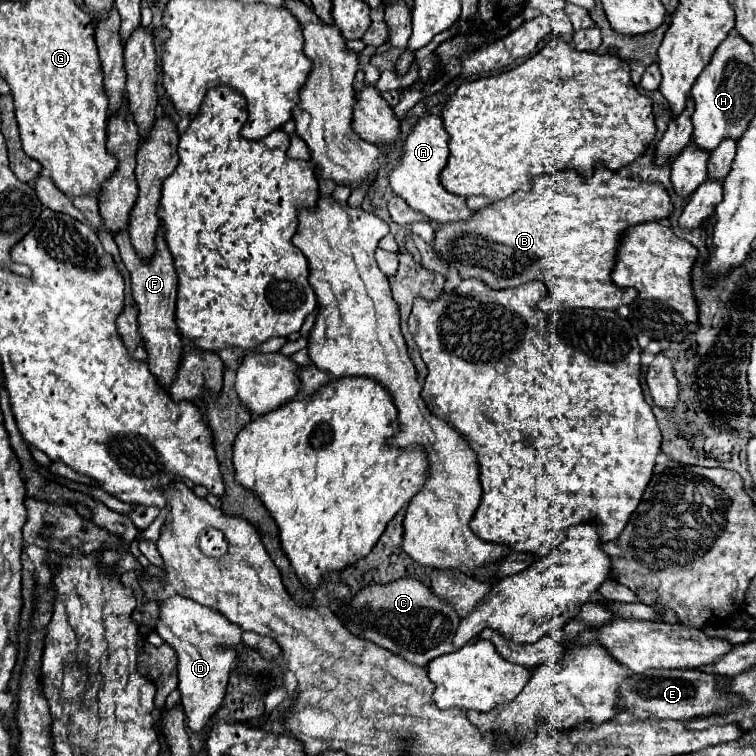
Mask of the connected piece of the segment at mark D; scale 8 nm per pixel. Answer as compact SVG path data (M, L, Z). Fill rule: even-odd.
M172 596L160 602L160 616L156 622L156 634L176 650L178 656L178 690L182 694L182 708L188 726L200 732L210 716L220 708L232 664L236 660L234 648L242 644L242 628L226 620L220 612L206 606L198 606L190 598Z

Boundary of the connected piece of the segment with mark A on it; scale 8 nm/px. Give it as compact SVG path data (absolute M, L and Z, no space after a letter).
M422 114L418 116L418 122L412 126L410 134L404 138L400 146L400 156L394 164L394 168L388 174L390 188L402 196L410 208L422 212L428 216L430 222L444 224L454 220L466 220L472 216L472 210L466 208L466 202L462 196L454 196L446 192L438 180L438 174L448 162L448 132L442 126L442 120L434 114Z

